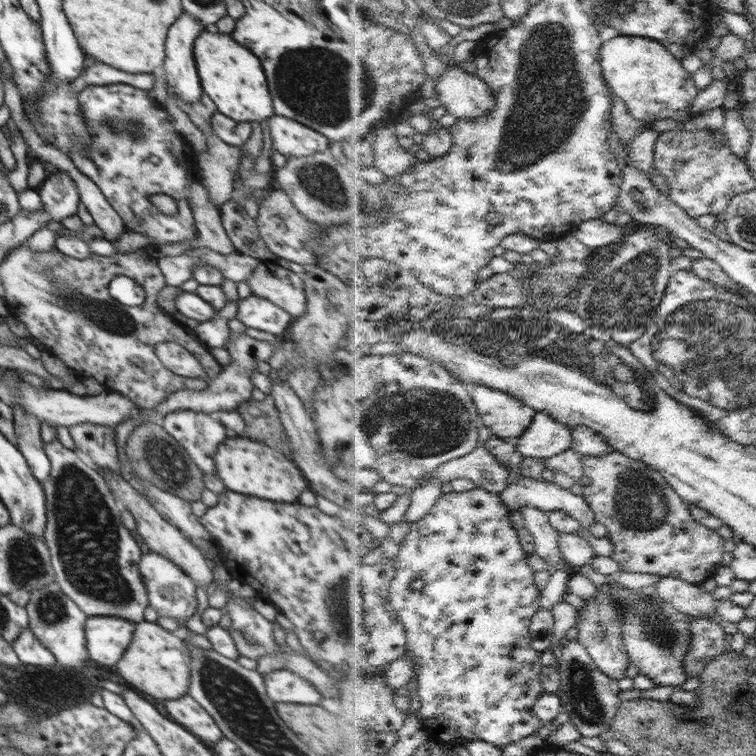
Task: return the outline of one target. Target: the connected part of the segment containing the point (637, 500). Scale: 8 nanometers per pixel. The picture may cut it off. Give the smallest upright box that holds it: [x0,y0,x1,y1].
[584,450,726,585]

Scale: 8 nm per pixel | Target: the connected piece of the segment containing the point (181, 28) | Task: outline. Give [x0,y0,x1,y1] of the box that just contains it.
[161,12,206,104]

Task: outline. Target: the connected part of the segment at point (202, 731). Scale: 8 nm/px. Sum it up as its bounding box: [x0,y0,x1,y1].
[164,694,223,747]

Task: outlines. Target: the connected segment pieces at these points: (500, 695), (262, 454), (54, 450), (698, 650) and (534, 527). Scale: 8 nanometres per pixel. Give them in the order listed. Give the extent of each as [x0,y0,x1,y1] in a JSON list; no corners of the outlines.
[[391,487,546,748],[215,437,308,503],[41,440,149,623],[685,617,728,678],[521,506,577,575]]

